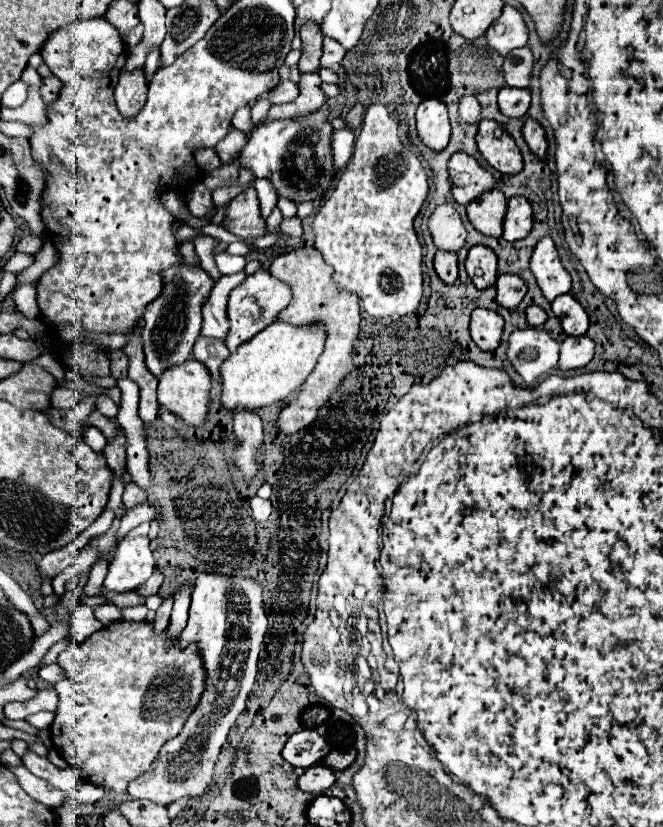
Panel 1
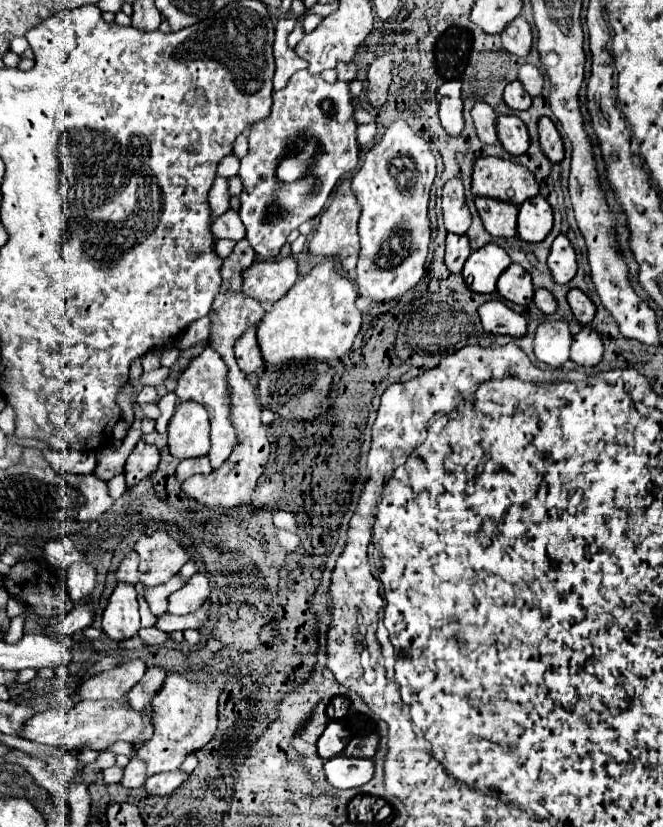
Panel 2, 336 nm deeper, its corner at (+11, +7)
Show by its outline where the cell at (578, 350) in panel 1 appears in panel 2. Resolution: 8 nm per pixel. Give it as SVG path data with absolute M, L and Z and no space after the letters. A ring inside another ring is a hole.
M585 326L577 336L573 336L571 344L571 360L579 366L595 366L603 356L603 342L601 336Z

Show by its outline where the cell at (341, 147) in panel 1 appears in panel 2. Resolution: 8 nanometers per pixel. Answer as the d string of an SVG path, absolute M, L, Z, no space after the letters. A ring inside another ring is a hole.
M359 124L359 126L357 126L357 142L359 142L361 146L371 144L373 138L375 138L375 134L377 134L375 124Z

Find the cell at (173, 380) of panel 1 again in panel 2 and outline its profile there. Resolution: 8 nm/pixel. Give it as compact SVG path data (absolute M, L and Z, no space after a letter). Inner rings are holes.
M179 402L167 434L167 448L179 460L209 452L209 418L199 402Z

